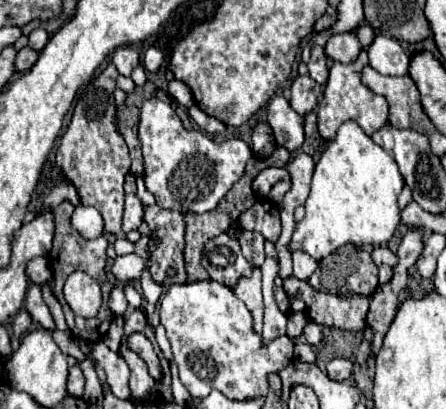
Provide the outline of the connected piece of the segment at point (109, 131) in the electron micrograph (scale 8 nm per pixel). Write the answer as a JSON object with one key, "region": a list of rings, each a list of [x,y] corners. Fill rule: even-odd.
{"region":[[[112,63],[90,81],[74,107],[72,121],[60,139],[60,147],[56,151],[56,163],[62,167],[62,173],[74,183],[82,205],[92,205],[100,211],[104,219],[104,233],[120,233],[122,211],[124,211],[124,180],[130,171],[130,155],[122,135],[116,131],[112,117],[116,113],[114,105],[114,89],[116,89],[118,71]]]}

